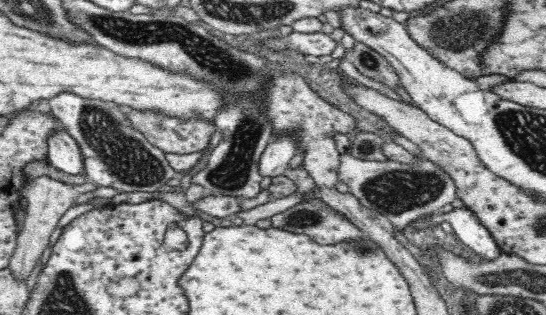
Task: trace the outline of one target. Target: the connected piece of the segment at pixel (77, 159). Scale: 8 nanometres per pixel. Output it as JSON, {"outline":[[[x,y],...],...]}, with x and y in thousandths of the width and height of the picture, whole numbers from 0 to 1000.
{"outline":[[[103,419],[88,438],[88,517],[99,533],[134,552],[158,556],[154,540],[154,492],[147,479],[143,448],[128,422]]]}

